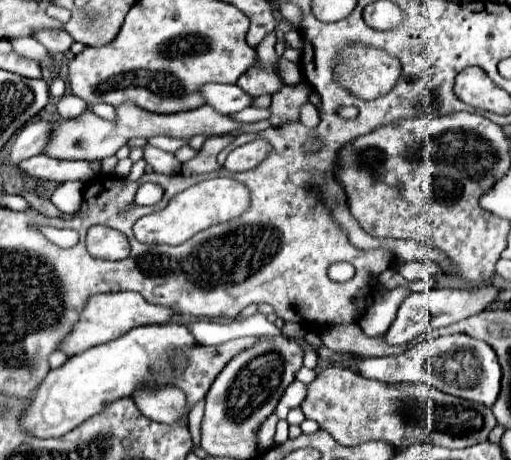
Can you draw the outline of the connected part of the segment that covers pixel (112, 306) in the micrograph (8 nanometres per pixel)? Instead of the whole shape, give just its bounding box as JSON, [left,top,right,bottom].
[60,292,174,356]

